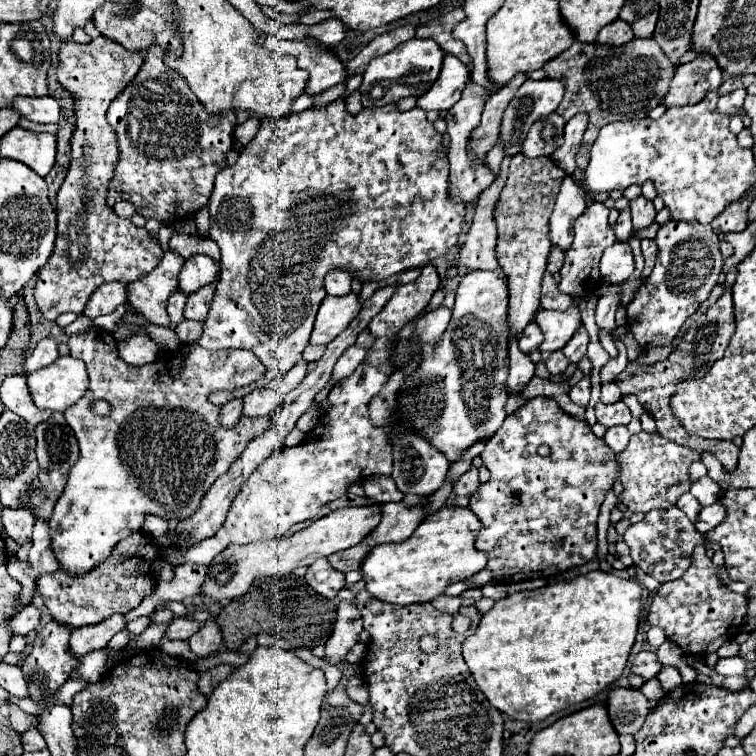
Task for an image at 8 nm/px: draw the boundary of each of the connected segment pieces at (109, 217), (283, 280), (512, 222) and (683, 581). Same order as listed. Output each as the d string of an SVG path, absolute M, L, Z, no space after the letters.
M98 36L88 44L78 42L64 42L58 52L60 64L56 70L56 76L60 84L70 92L74 100L74 112L76 112L76 128L72 132L72 156L70 156L70 168L66 174L66 180L56 196L56 216L58 216L58 236L54 244L54 252L48 260L48 264L38 272L38 282L34 288L34 296L38 302L38 308L46 320L56 320L62 312L76 312L82 314L86 308L86 302L94 294L94 290L112 280L124 280L132 282L146 272L150 272L164 254L158 242L158 236L150 236L146 228L134 226L130 218L120 218L114 208L108 208L106 194L108 194L108 182L112 180L112 168L116 164L116 134L112 132L112 126L106 120L106 110L112 104L112 100L134 80L138 70L144 64L142 52L132 52L124 48L122 44L116 44L114 40L106 36Z
M340 96L334 102L322 106L322 108L310 108L298 114L290 114L288 118L280 120L262 120L258 134L240 150L240 158L234 166L228 166L218 172L216 182L214 182L214 192L210 196L210 238L216 240L220 246L220 280L216 286L216 294L208 312L208 318L204 322L204 332L198 342L188 344L188 346L202 346L202 348L244 348L250 350L264 366L266 374L262 380L248 384L244 388L228 390L226 396L212 396L212 404L226 404L230 398L244 398L256 388L266 386L272 380L282 378L300 358L302 350L308 344L312 324L318 312L318 306L324 298L324 276L334 270L342 268L350 272L352 278L358 278L362 284L368 282L382 282L398 272L410 270L410 268L420 268L426 262L432 262L438 256L448 254L458 246L460 232L464 226L464 214L466 208L462 202L454 202L452 196L448 196L448 156L442 146L442 134L438 134L432 126L432 122L426 118L426 112L420 110L418 106L412 110L398 110L398 104L386 104L380 108L362 108L358 114L350 114L346 110L346 100Z
M516 154L510 164L510 174L508 174L506 186L500 194L500 200L496 202L496 210L494 210L494 220L498 224L496 256L498 256L498 264L508 274L508 282L510 282L510 306L508 306L510 338L508 338L508 342L512 338L518 338L524 332L524 328L534 320L536 312L540 310L540 284L542 284L542 276L546 272L546 258L552 248L552 244L548 240L548 216L552 214L552 208L554 208L554 192L546 194L546 192L540 192L540 188L544 188L546 182L556 182L556 188L558 188L560 176L564 176L564 174L566 172L560 166L556 166L548 156L528 160L524 154Z
M700 546L692 556L690 568L678 580L670 580L660 586L650 604L648 624L662 628L666 636L676 642L686 654L704 656L708 652L716 652L724 642L732 640L738 634L746 606L748 598L728 590L718 580L716 568L706 556L706 548Z

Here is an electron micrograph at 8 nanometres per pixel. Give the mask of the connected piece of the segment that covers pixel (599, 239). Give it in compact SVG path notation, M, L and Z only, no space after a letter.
M590 202L586 206L586 210L578 216L578 220L574 222L574 242L572 248L566 252L566 260L564 266L560 270L560 292L568 294L570 298L584 298L588 294L592 294L598 286L600 286L600 256L604 252L604 248L608 248L610 244L616 242L614 230L608 224L608 208L602 202Z

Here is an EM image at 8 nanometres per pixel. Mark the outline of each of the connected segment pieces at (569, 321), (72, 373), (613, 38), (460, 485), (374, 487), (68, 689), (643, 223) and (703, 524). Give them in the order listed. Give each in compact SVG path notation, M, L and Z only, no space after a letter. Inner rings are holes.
M576 302L572 304L572 308L568 308L564 312L540 310L536 316L536 322L544 334L544 342L540 344L540 352L562 350L570 342L570 338L578 332L578 328L582 326L580 310L578 310Z
M60 356L50 366L26 374L26 378L30 396L42 410L48 408L64 412L76 404L88 388L86 366L82 360L72 356Z
M614 20L614 22L610 22L608 26L604 26L604 28L598 32L596 44L620 46L620 44L626 44L628 40L632 40L632 38L634 38L632 28L630 28L624 20Z
M472 466L468 472L464 472L452 486L452 492L458 496L470 496L478 488L478 468Z
M372 476L368 480L362 482L364 492L368 498L374 498L376 502L384 504L384 502L396 502L402 500L402 492L396 488L394 480L390 476Z
M68 680L50 700L54 700L54 704L58 702L58 704L70 706L70 704L72 704L72 696L74 696L76 692L80 692L84 686L86 686L86 682L82 682L82 680Z
M638 196L638 198L630 200L630 212L632 212L634 230L646 228L648 224L654 222L654 216L656 216L656 210L652 206L652 200L648 200L644 196Z
M714 502L714 504L704 506L704 508L700 510L700 516L698 516L698 520L694 522L694 526L696 526L702 534L706 534L706 532L714 530L718 524L722 524L724 518L726 518L726 508L724 508L720 502Z

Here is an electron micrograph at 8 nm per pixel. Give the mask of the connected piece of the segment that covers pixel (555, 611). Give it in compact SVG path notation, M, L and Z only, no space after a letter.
M592 570L572 582L556 582L536 590L510 594L488 610L476 632L466 638L464 660L488 702L508 718L540 722L567 706L584 702L622 676L638 630L642 586L636 580Z

